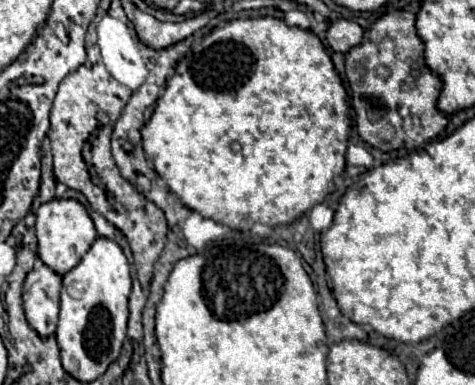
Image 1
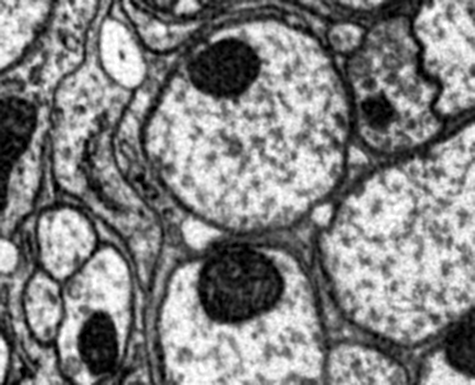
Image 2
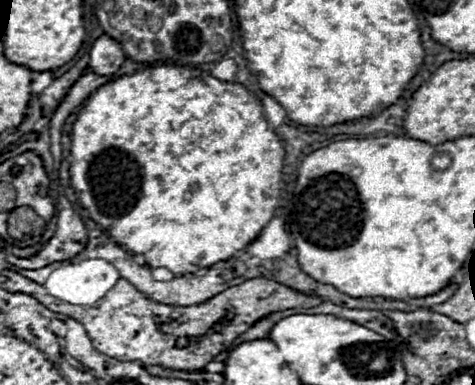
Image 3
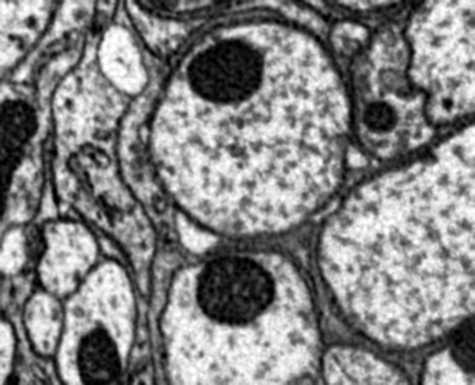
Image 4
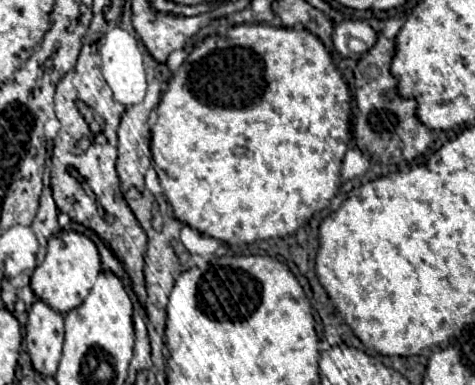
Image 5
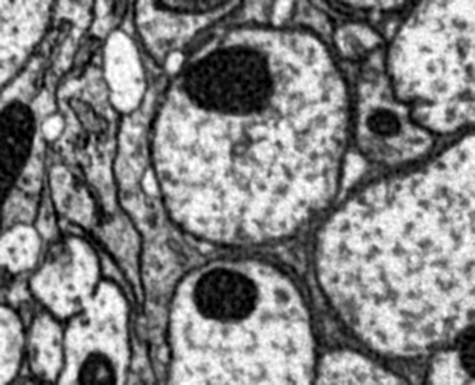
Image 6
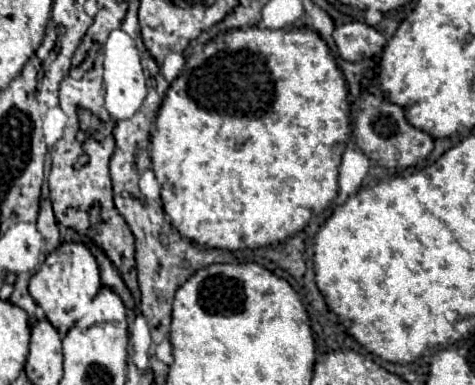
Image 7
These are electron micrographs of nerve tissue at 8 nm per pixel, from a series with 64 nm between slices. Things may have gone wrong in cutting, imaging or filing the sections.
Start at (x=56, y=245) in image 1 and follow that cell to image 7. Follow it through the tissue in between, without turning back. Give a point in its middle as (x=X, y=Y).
(x=69, y=281)

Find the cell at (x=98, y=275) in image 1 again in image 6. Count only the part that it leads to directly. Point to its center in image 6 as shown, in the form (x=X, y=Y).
(x=96, y=343)

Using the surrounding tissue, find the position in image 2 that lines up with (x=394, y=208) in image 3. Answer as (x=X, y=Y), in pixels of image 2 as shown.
(x=252, y=349)

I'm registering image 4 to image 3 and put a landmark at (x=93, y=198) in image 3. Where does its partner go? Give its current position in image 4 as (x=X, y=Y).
(x=205, y=52)

